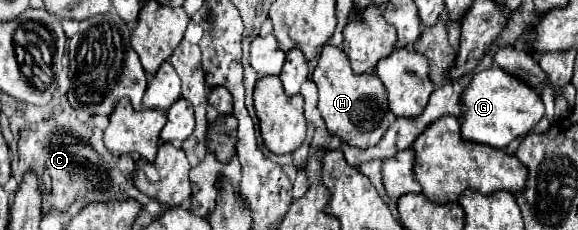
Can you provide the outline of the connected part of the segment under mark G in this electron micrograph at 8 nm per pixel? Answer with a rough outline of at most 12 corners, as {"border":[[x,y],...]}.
{"border":[[496,65],[462,91],[460,135],[506,149],[544,115]]}

